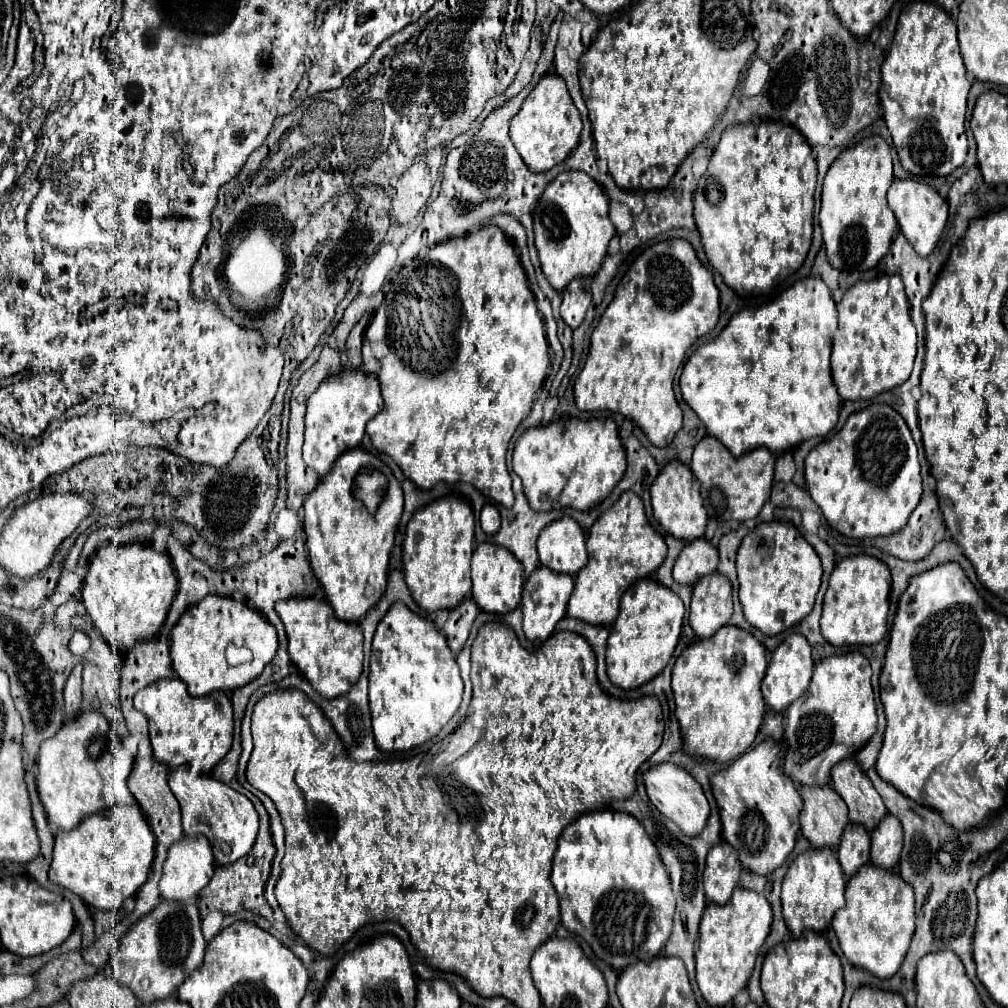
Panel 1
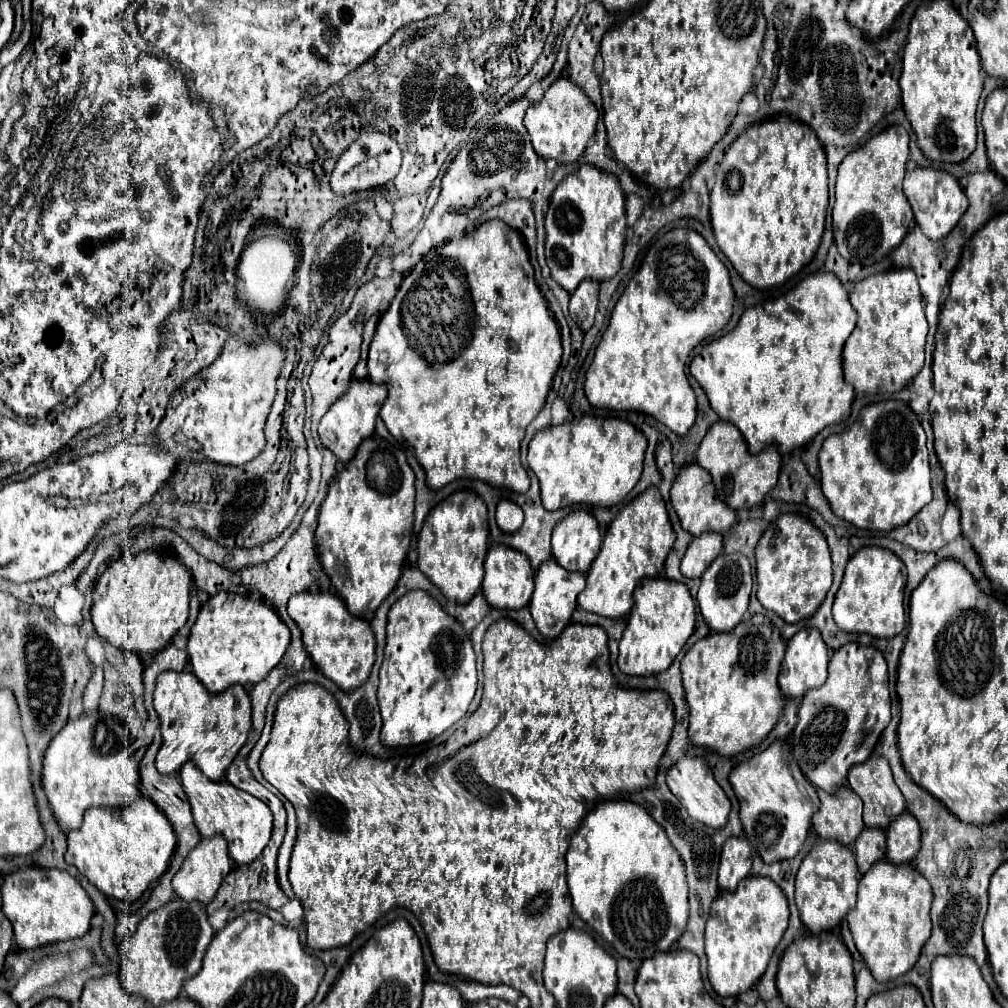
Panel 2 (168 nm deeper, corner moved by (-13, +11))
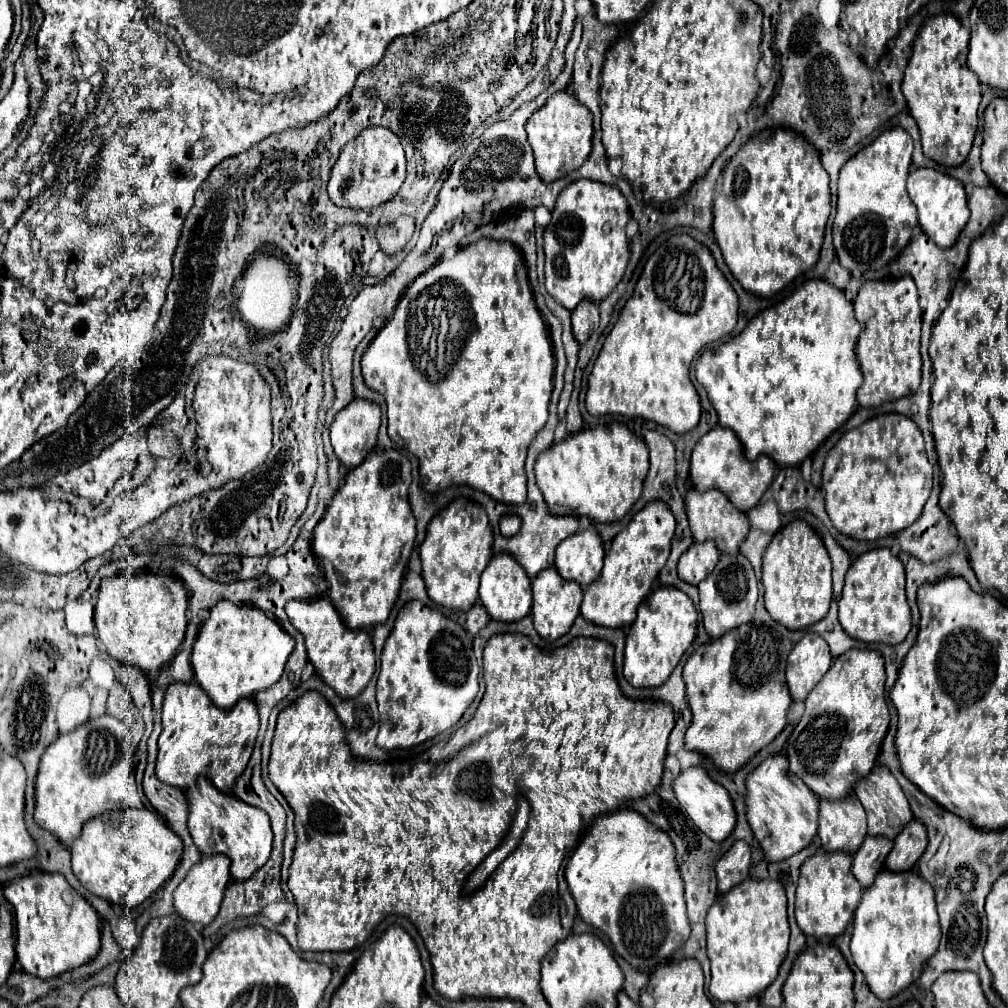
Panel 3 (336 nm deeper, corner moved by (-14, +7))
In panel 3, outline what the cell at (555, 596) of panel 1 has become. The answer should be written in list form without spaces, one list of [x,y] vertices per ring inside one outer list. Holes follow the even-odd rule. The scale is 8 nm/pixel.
[[[546,568],[544,572],[540,572],[532,580],[532,620],[536,632],[548,642],[554,642],[560,636],[564,636],[572,628],[576,616],[580,614],[580,602],[582,602],[580,584],[564,580],[556,572],[556,568]]]

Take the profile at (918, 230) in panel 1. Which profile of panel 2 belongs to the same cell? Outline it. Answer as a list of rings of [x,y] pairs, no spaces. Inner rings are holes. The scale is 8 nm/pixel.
[[[931,168],[907,170],[905,180],[903,180],[903,192],[905,192],[905,196],[913,208],[913,216],[917,220],[919,228],[931,240],[945,238],[969,206],[967,196],[963,194],[963,188],[955,180],[955,176],[941,172],[941,170],[931,170]]]

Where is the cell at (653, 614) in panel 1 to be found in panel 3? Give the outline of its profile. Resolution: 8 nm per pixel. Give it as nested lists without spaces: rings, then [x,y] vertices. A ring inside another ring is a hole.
[[[660,586],[648,594],[638,608],[638,618],[630,626],[624,650],[624,678],[634,688],[654,688],[662,686],[672,670],[678,666],[680,658],[696,638],[698,614],[692,600],[678,588]]]

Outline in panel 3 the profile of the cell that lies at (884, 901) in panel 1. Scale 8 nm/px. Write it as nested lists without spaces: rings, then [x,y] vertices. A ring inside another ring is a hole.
[[[882,870],[880,876],[876,876],[872,888],[866,888],[862,894],[860,906],[856,908],[856,914],[854,914],[854,930],[850,940],[854,962],[864,972],[868,988],[880,1000],[890,1000],[898,996],[906,986],[910,986],[914,980],[920,978],[924,962],[930,956],[934,956],[938,944],[940,944],[940,922],[938,922],[932,886],[922,876],[910,870],[908,872]]]

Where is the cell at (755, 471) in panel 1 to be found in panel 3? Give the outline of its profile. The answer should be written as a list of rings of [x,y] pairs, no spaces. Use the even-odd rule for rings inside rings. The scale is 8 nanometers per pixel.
[[[716,426],[712,428],[708,434],[704,434],[694,450],[692,450],[692,458],[690,458],[690,482],[696,490],[710,490],[716,488],[722,494],[728,496],[728,500],[742,512],[752,510],[762,494],[766,492],[766,488],[770,486],[772,478],[774,478],[774,468],[776,464],[768,458],[768,456],[760,456],[758,460],[750,462],[744,458],[742,452],[742,444],[736,438],[736,434],[728,428]]]

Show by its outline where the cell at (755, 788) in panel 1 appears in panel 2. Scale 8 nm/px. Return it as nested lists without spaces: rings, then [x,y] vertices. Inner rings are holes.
[[[775,740],[765,750],[743,760],[731,770],[729,782],[739,800],[739,818],[751,848],[769,864],[793,858],[805,844],[811,816],[819,810],[819,796],[805,780],[799,766],[789,760],[785,744]]]

